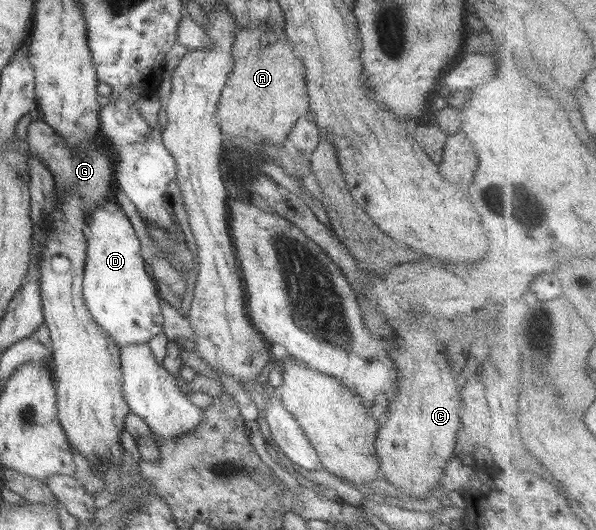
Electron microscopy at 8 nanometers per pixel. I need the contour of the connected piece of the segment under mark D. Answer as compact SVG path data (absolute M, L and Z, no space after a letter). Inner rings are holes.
M100 204L100 207L96 207L96 209L92 211L92 215L88 215L88 223L86 228L86 261L83 273L83 298L85 299L89 312L93 315L93 319L96 320L96 323L100 325L104 331L106 331L110 338L112 338L112 343L116 343L116 347L122 349L122 347L130 347L130 345L142 345L142 343L148 343L151 337L163 335L164 316L162 315L161 307L158 305L158 303L160 303L160 295L158 292L157 283L151 275L146 273L146 262L142 257L142 245L140 245L140 239L138 239L136 236L136 230L134 230L132 223L130 223L128 217L118 206L118 204L114 204L114 207L116 208L116 211L106 209L104 204Z

